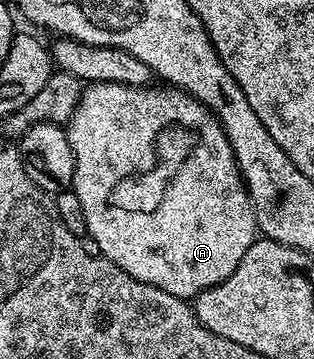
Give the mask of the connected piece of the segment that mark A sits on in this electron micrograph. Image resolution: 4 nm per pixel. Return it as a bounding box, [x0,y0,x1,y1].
[66,82,258,300]

